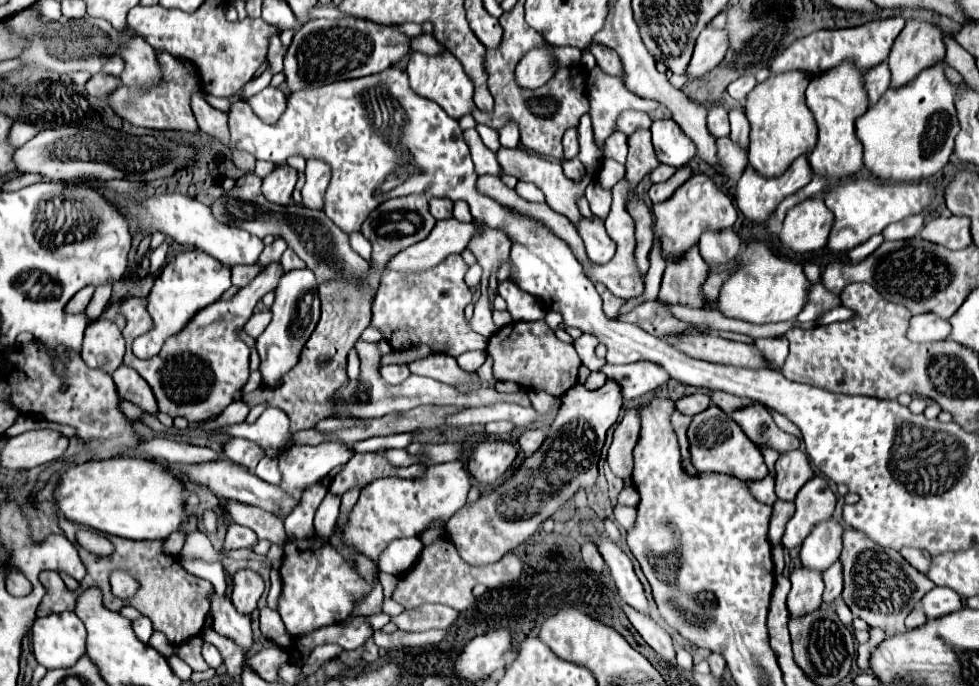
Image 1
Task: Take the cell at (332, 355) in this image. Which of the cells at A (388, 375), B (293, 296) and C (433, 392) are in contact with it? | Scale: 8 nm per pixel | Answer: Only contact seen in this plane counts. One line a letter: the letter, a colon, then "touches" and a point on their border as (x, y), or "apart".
A: apart
B: touches (305, 343)
C: touches (336, 393)

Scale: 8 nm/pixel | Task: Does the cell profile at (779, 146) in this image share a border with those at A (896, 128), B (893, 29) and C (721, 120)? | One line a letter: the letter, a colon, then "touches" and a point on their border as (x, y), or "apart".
A: apart
B: touches (792, 70)
C: apart

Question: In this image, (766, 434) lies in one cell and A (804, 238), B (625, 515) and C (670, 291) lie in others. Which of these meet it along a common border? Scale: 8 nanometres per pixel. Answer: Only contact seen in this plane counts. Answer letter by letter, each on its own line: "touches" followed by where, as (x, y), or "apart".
A: apart
B: apart
C: apart

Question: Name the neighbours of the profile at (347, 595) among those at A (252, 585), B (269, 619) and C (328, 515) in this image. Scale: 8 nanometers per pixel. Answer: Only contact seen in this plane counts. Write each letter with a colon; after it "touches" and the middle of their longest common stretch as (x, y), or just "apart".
A: apart
B: touches (285, 625)
C: touches (320, 538)

